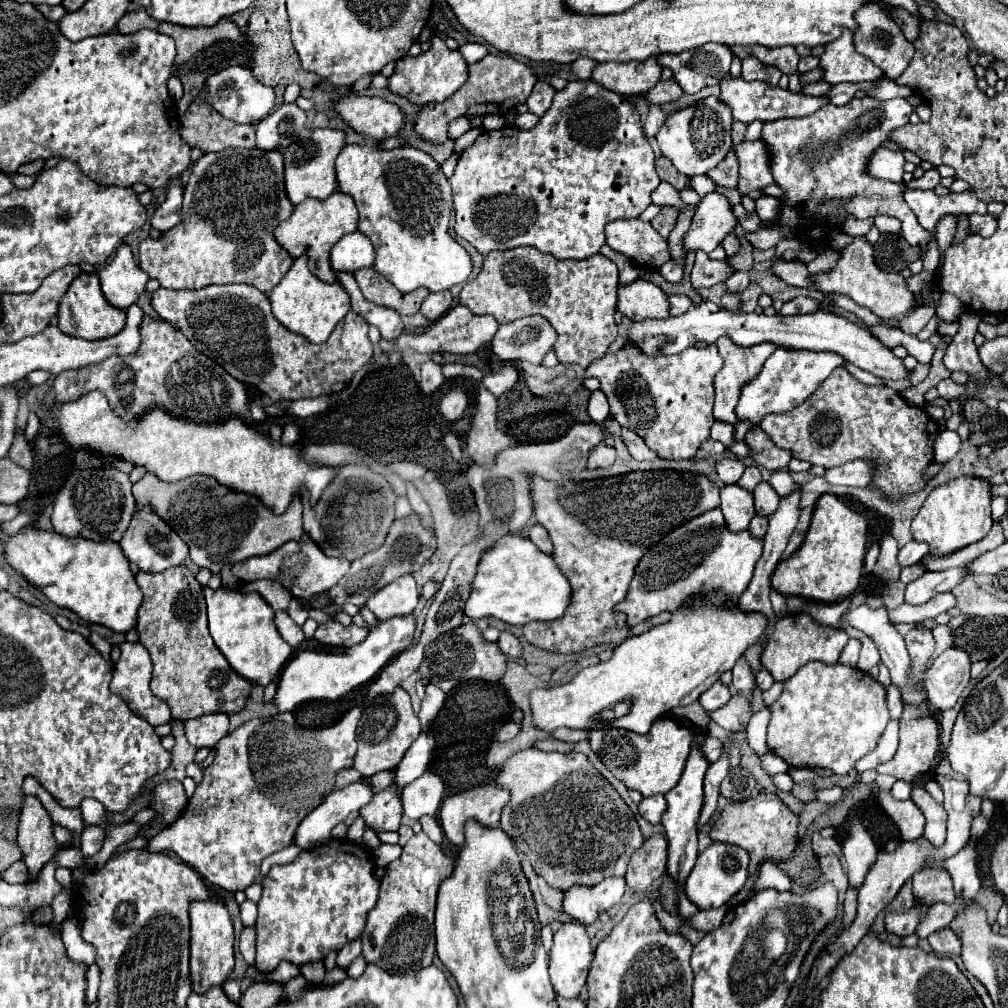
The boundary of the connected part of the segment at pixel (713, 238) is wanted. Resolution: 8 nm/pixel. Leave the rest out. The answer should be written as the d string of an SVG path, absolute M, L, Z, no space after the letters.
M707 194L701 200L691 220L691 228L683 240L685 250L715 250L715 246L719 246L723 238L735 230L737 222L739 220L733 214L733 206L723 194Z

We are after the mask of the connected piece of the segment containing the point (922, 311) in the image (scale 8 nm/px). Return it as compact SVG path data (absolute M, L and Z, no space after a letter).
M919 306L917 310L907 312L907 316L895 318L895 328L899 328L905 334L917 334L919 330L923 330L927 326L927 322L935 316L935 308L933 306Z

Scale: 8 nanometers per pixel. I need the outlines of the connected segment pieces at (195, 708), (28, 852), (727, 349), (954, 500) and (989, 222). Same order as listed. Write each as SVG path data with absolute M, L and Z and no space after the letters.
M185 566L167 568L159 574L137 572L135 580L143 592L137 616L139 642L149 650L153 662L151 692L171 708L171 716L179 720L203 714L237 714L251 696L253 682L235 674L225 656L213 644L207 630L207 612L201 584Z
M25 796L23 808L19 814L19 836L17 842L23 850L23 862L27 864L31 874L39 874L39 870L53 858L59 850L59 844L51 832L51 818L43 808L37 796Z
M719 338L717 340L717 348L719 348L719 356L723 358L723 368L721 372L715 376L715 420L721 420L721 422L727 422L731 426L735 426L739 420L735 416L735 404L739 400L739 392L743 390L743 384L747 384L747 380L753 380L757 374L759 374L759 368L763 368L763 362L775 352L775 344L757 344L757 346L749 346L749 348L743 348L743 346L737 346L733 344L729 338Z
M963 476L937 486L923 502L919 514L911 522L913 540L925 542L931 556L953 554L969 544L975 544L991 530L991 492L989 482L979 476Z
M971 214L969 226L971 226L971 232L987 238L987 236L993 236L993 232L997 228L997 218L991 214Z

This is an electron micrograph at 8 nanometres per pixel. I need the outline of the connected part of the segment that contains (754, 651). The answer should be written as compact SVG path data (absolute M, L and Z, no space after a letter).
M761 638L759 644L755 644L755 648L751 646L751 648L745 652L745 658L749 660L753 672L759 672L759 668L761 668L761 664L759 664L759 654L761 654L761 650L763 650L763 644L765 644L765 638Z

